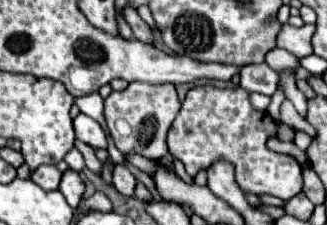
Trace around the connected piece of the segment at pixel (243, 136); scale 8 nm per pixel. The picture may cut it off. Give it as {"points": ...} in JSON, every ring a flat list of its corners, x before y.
{"points":[[196,86,188,92,186,100,182,102,182,110,172,122,168,132,168,150,186,166,186,172,192,178,200,170,210,168,214,162,224,160,234,166,234,176,242,192,254,196,270,194,290,200,302,192,302,168,292,156,268,150,266,140,276,138,276,132,276,120,250,104,248,90]]}

